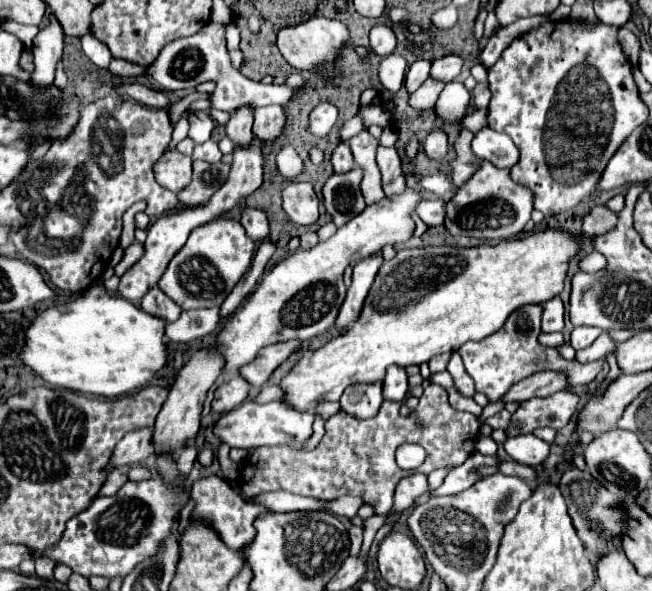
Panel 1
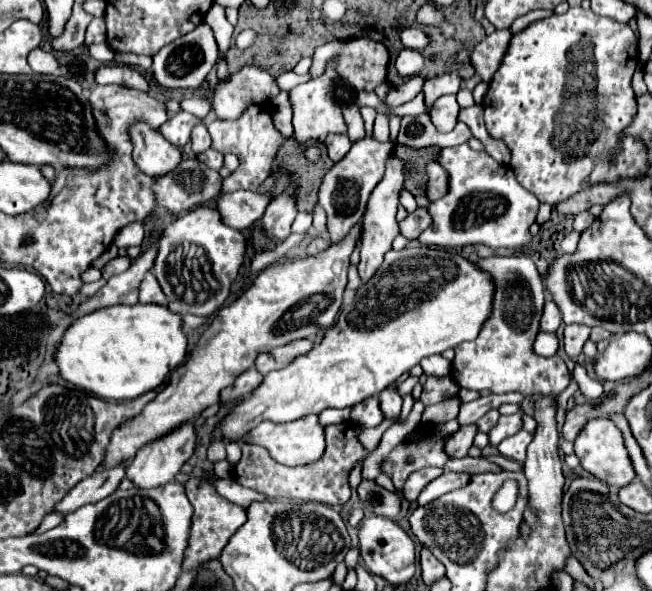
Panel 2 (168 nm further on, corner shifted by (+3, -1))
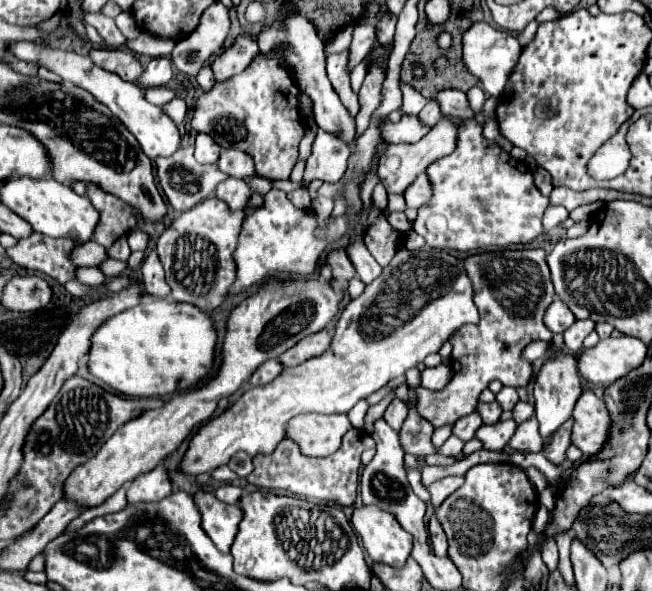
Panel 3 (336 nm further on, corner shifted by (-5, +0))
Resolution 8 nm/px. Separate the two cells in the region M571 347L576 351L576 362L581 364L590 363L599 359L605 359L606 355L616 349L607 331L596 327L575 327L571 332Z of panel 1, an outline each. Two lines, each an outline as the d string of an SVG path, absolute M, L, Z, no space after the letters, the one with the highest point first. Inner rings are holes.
M575 327L573 332L571 332L571 347L574 348L575 351L587 348L595 342L602 332L604 332L604 330L596 327Z
M607 331L601 333L593 344L587 348L576 351L576 362L581 364L590 363L599 359L605 359L606 355L616 349L616 343L613 343Z

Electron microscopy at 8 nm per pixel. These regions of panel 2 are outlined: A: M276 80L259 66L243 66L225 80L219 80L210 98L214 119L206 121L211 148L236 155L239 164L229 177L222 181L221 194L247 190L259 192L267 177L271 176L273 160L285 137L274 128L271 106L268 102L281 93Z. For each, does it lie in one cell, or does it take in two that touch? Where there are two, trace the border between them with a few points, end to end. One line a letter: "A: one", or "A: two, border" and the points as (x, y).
A: two, border (267, 105), (253, 102), (233, 120), (215, 118)

